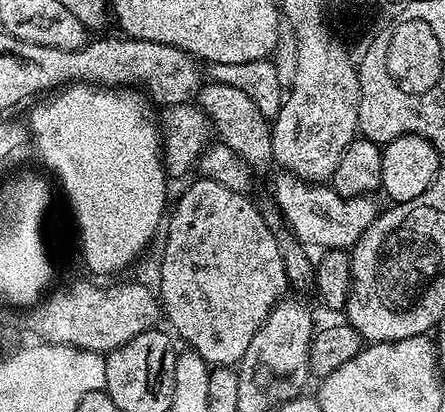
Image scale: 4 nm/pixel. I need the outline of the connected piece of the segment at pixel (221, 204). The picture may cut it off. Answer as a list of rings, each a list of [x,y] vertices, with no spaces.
[[[197,178],[197,183],[192,183],[184,191],[184,196],[176,203],[176,208],[171,208],[166,225],[168,235],[166,247],[160,265],[160,275],[156,289],[161,306],[165,313],[165,320],[182,340],[186,335],[186,319],[174,319],[180,311],[182,317],[186,317],[186,285],[189,280],[204,280],[208,293],[212,295],[216,309],[228,311],[228,319],[224,321],[224,327],[218,337],[222,337],[222,343],[210,343],[204,341],[202,345],[195,345],[191,350],[203,357],[211,366],[233,366],[246,352],[246,345],[258,333],[258,329],[266,321],[266,317],[272,308],[280,302],[285,294],[284,287],[289,286],[287,276],[284,275],[283,259],[279,253],[279,241],[277,236],[268,228],[266,220],[260,216],[260,211],[247,198],[247,194],[226,189],[213,179]]]

